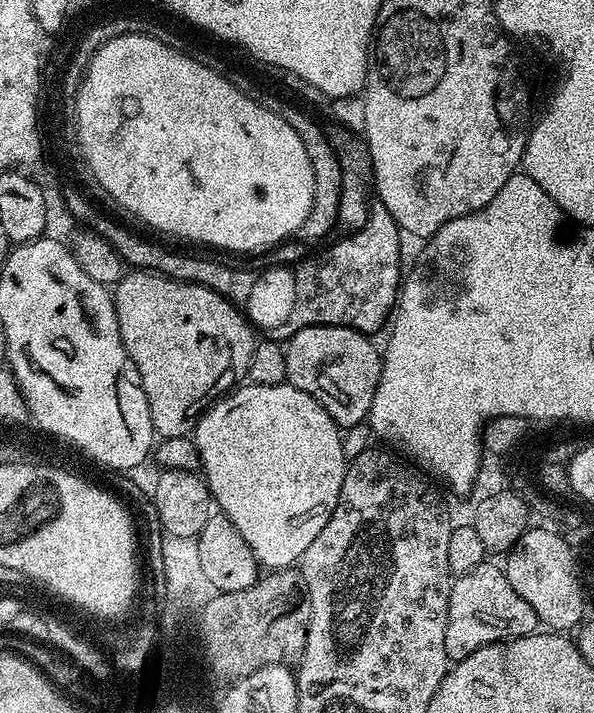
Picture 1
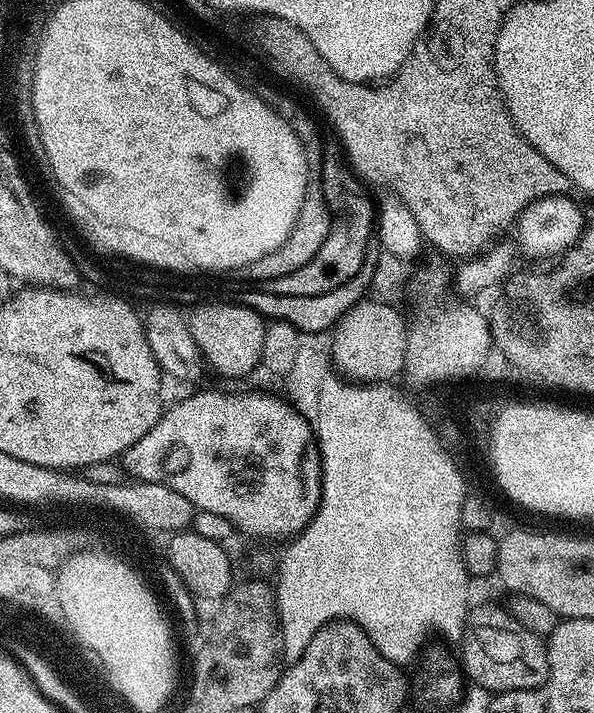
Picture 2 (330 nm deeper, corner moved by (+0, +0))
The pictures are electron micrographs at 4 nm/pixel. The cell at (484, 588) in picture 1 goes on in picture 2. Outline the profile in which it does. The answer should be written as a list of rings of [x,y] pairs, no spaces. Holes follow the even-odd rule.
[[[496,604],[473,607],[464,623],[464,634],[458,647],[463,675],[475,687],[484,688],[490,694],[537,688],[548,677],[548,649],[545,641],[522,627],[507,607],[500,605],[499,608]]]

